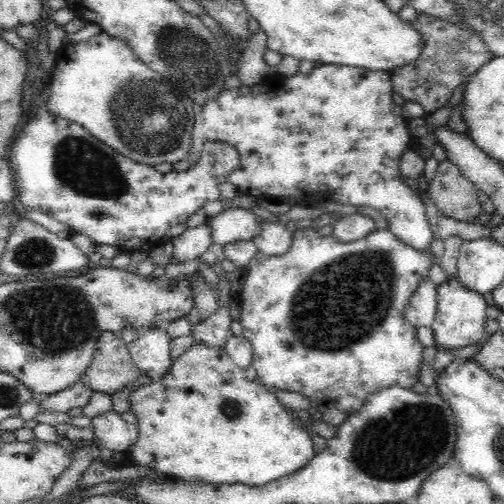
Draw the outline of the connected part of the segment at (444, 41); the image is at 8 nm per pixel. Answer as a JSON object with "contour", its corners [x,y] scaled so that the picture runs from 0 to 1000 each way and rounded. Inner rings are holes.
{"contour":[[[827,26],[825,40],[813,48],[837,65],[841,95],[821,125],[802,127],[772,143],[780,185],[790,185],[806,202],[835,206],[843,222],[855,226],[891,204],[903,175],[927,163],[940,143],[982,113],[946,63],[935,56],[917,56],[911,44]]]}

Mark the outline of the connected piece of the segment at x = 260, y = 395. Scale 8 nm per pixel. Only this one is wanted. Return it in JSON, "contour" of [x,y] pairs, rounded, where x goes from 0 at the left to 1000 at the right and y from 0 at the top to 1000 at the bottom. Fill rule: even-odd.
{"contour":[[[385,679],[375,692],[373,698],[341,718],[339,730],[321,750],[282,764],[270,774],[262,772],[254,782],[258,813],[270,823],[274,835],[274,869],[260,887],[262,909],[266,909],[270,921],[294,925],[294,929],[308,931],[325,942],[361,944],[361,950],[425,952],[425,960],[468,960],[468,956],[476,956],[476,960],[522,962],[571,944],[571,940],[583,940],[623,909],[619,861],[613,853],[597,845],[595,849],[583,845],[583,841],[591,841],[583,821],[552,796],[544,780],[532,778],[524,764],[516,764],[510,754],[496,756],[488,752],[484,732],[476,732],[462,722],[444,688],[425,690],[405,681]]]}

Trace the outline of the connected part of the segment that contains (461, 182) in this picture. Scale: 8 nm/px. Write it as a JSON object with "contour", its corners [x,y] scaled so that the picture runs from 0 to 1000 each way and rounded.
{"contour":[[[873,321],[865,337],[865,349],[851,363],[849,387],[867,415],[889,433],[909,440],[937,440],[956,425],[948,397],[950,377],[938,361],[933,361],[899,321]]]}

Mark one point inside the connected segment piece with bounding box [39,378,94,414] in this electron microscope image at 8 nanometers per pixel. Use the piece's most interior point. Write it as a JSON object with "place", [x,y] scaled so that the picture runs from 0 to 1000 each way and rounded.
{"place":[147,790]}

